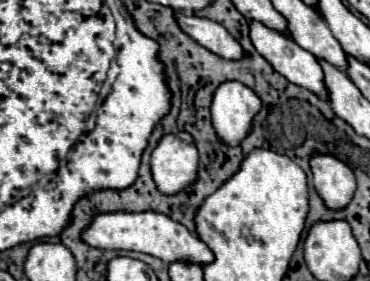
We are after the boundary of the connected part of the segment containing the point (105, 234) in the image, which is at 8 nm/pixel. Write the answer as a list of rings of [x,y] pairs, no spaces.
[[[145,210],[145,212],[99,212],[93,214],[91,222],[81,230],[81,240],[93,248],[101,250],[133,250],[145,252],[165,262],[193,262],[193,264],[207,264],[213,262],[211,250],[183,224],[171,220],[167,214]]]

